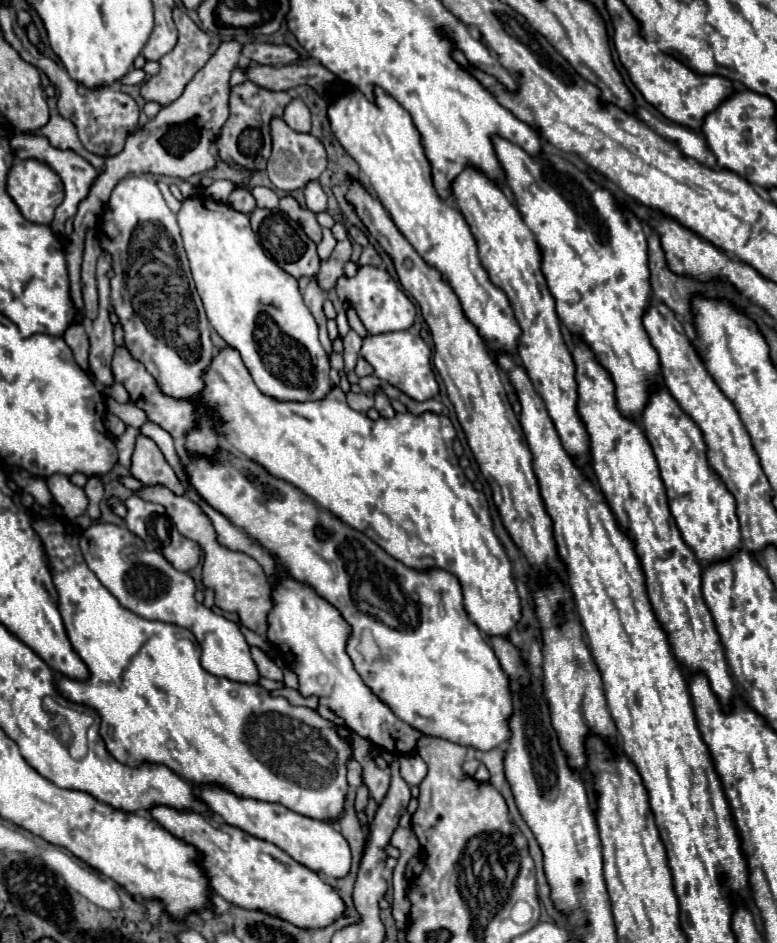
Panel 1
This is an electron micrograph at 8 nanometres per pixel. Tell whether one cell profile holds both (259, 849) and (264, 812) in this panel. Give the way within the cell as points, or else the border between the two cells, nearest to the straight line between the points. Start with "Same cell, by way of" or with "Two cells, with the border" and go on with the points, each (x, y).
Two cells, with the border (235, 826), (247, 832), (250, 836), (276, 844), (278, 848), (284, 850), (287, 854)

